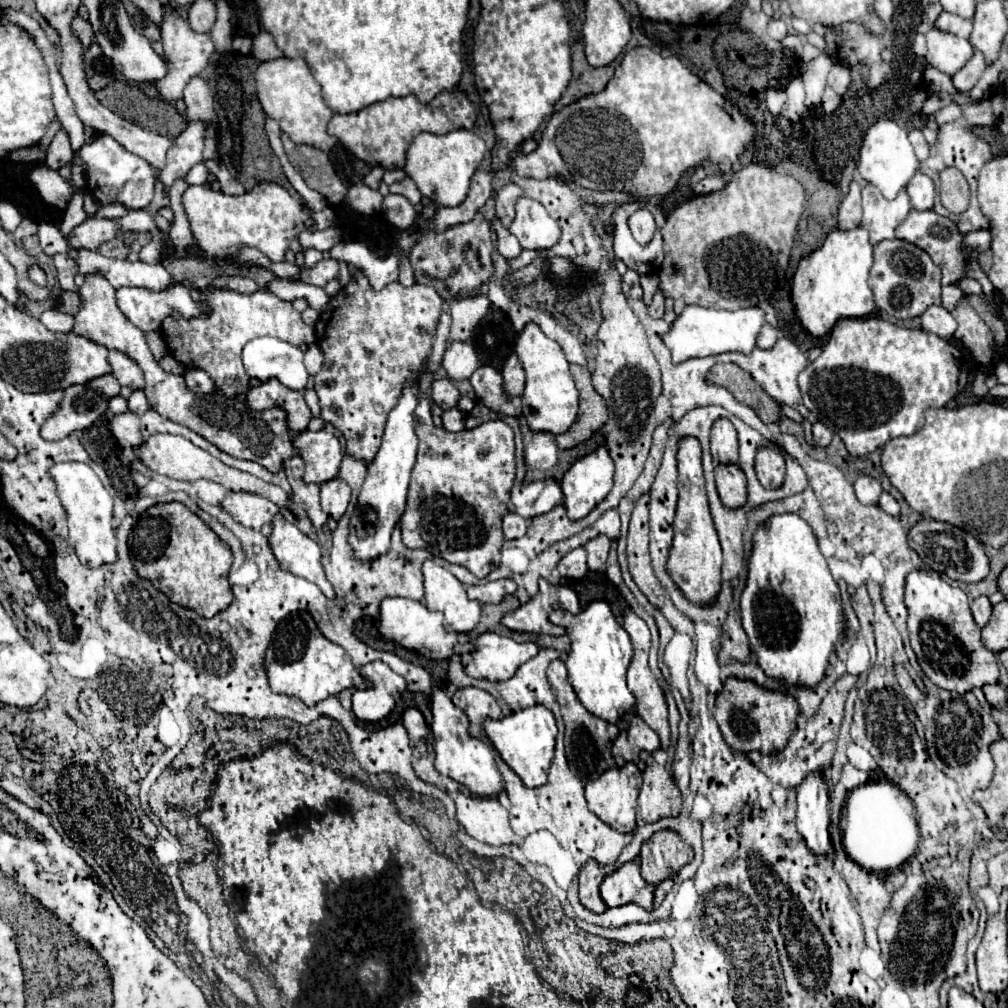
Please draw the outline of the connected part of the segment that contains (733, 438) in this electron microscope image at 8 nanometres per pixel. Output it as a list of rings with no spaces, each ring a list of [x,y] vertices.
[[[718,418],[712,426],[710,448],[714,462],[732,462],[738,460],[738,432],[728,418]]]

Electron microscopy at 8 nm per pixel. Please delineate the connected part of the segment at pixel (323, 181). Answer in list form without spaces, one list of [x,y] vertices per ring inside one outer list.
[[[282,134],[284,152],[290,164],[302,174],[306,184],[320,192],[330,206],[336,206],[346,196],[346,188],[342,186],[340,178],[336,176],[328,156],[312,146],[298,146],[286,134]]]

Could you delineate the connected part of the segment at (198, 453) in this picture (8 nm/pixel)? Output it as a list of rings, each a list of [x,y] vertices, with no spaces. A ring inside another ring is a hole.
[[[156,434],[156,436],[150,436],[140,448],[136,448],[136,452],[140,454],[142,462],[162,474],[162,476],[170,476],[174,480],[210,480],[210,482],[216,482],[216,484],[222,484],[224,488],[232,490],[232,492],[250,492],[250,494],[258,494],[258,496],[264,496],[268,500],[272,500],[274,504],[278,504],[280,508],[290,508],[292,500],[290,500],[290,494],[286,494],[280,486],[274,486],[274,484],[268,484],[256,476],[250,476],[246,472],[240,472],[236,468],[230,468],[226,464],[222,464],[218,458],[214,458],[210,452],[194,446],[190,440],[182,438],[182,436],[172,436],[172,434]]]

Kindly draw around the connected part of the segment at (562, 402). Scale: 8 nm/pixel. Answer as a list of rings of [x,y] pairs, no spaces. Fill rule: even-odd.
[[[528,324],[516,340],[516,354],[526,370],[526,402],[522,402],[522,406],[530,430],[550,434],[568,432],[576,420],[578,392],[560,344],[550,340],[536,324]]]

